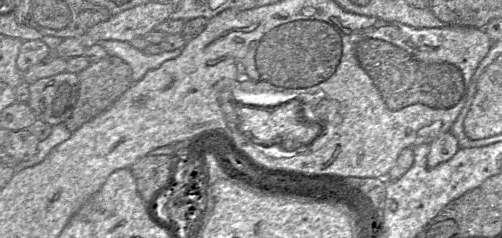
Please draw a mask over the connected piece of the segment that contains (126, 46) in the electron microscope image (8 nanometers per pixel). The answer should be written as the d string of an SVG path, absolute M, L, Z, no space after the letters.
M102 40L102 46L109 56L116 56L125 61L132 69L132 82L137 82L151 69L160 67L165 61L174 59L182 53L182 48L149 55L134 48L129 42Z

